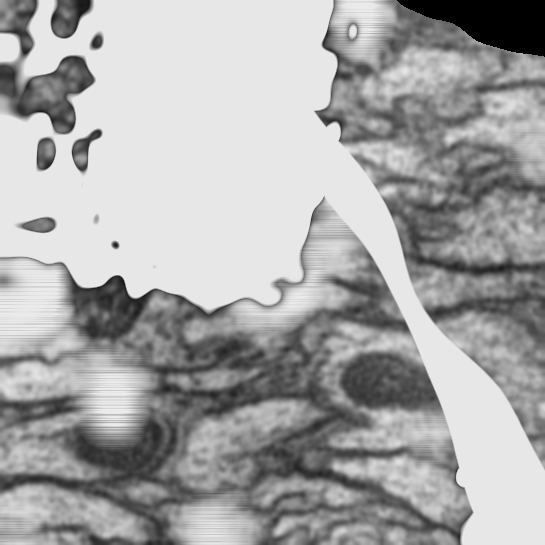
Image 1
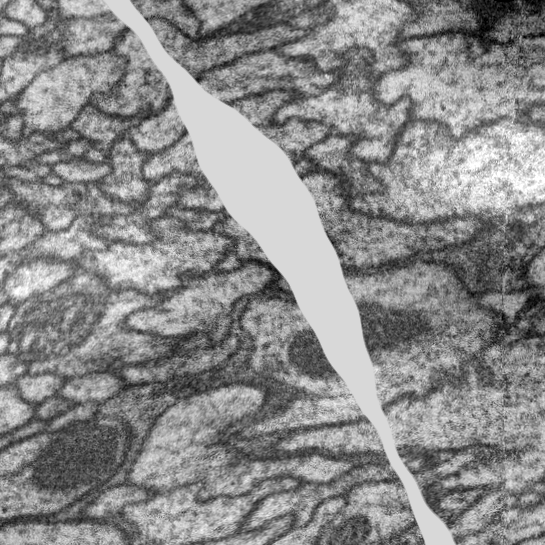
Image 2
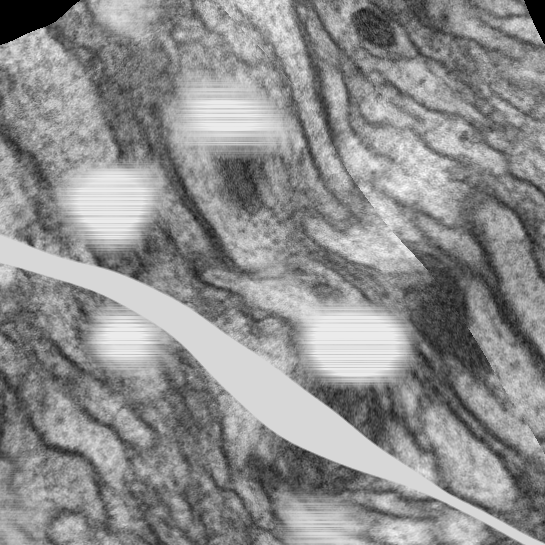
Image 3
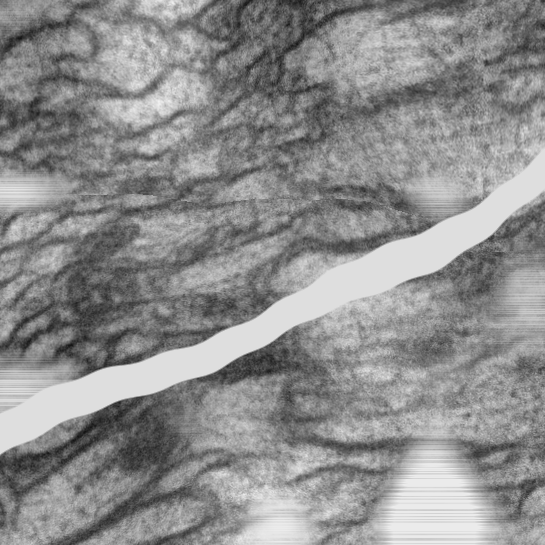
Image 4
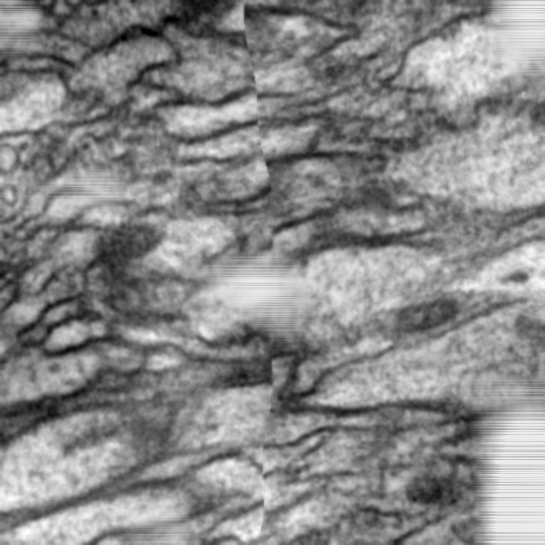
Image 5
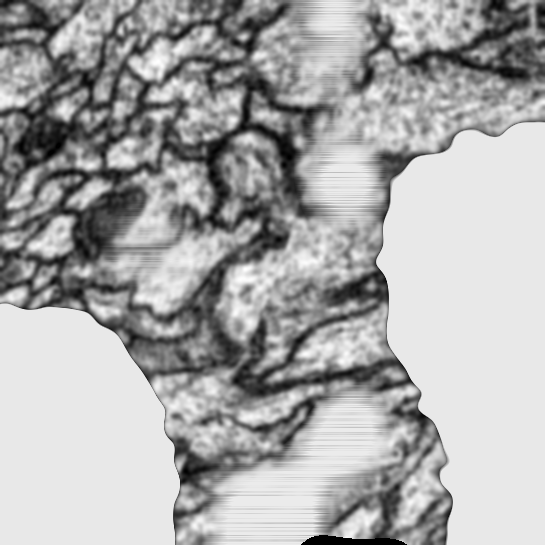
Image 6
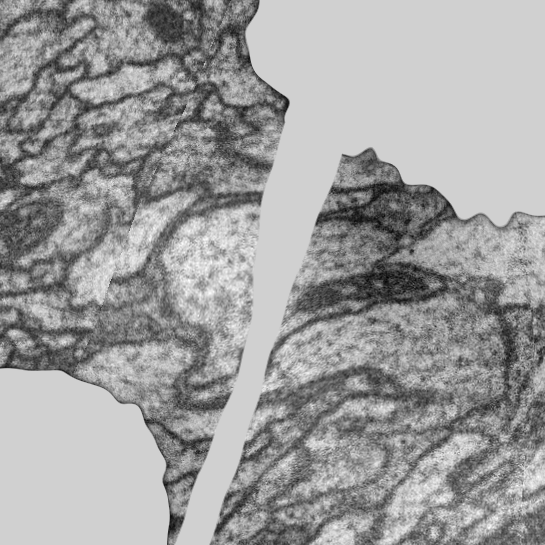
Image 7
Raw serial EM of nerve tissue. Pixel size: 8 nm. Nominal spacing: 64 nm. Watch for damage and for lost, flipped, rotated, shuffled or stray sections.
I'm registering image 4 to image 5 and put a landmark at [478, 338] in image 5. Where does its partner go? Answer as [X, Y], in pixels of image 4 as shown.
[480, 383]

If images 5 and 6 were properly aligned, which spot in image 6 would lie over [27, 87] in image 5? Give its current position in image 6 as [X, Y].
[11, 60]

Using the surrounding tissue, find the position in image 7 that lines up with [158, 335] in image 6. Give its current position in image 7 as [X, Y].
[126, 302]

